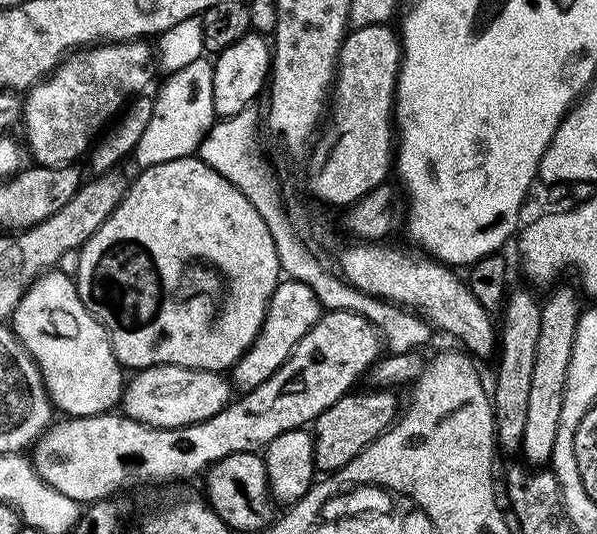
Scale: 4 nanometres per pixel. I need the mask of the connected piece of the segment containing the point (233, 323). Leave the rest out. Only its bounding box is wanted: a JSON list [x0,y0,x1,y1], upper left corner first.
[76,156,280,371]

